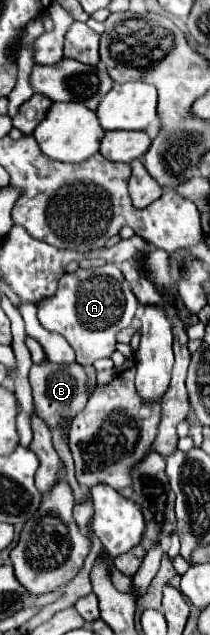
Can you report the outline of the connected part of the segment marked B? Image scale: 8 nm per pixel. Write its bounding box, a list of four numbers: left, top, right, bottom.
[29,359,89,503]

